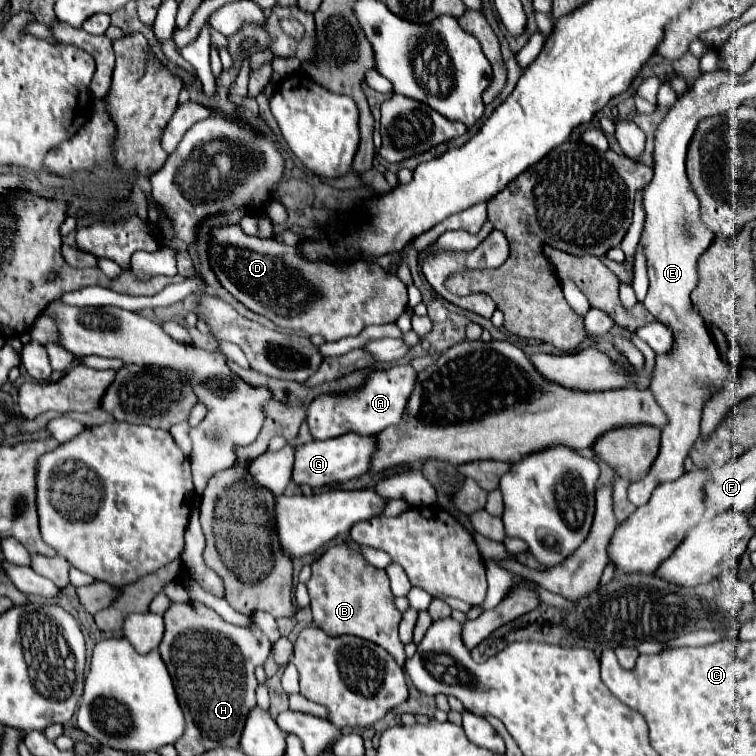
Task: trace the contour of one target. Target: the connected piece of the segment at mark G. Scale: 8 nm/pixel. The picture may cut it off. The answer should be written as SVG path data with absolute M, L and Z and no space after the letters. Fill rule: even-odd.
M348 433L348 435L326 439L326 441L310 441L304 445L296 445L292 481L296 485L310 485L312 489L320 489L324 485L344 483L348 479L360 477L368 471L372 445L374 445L374 437L360 437L356 433Z

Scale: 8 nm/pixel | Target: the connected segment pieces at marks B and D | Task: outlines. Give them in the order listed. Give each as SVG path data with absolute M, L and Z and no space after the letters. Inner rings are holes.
M342 541L332 545L320 559L312 563L312 577L306 583L310 593L310 607L314 623L328 635L356 635L384 647L400 665L404 665L404 643L398 637L398 623L402 613L394 607L394 595L390 591L388 575L384 569L370 565L360 553L352 553L352 547ZM348 557L346 567L340 573L340 559Z
M238 225L212 231L208 257L222 287L244 307L268 317L280 329L320 333L326 341L356 335L368 325L394 323L408 307L406 285L376 261L358 259L346 267L310 263L298 255L296 247L250 237Z

